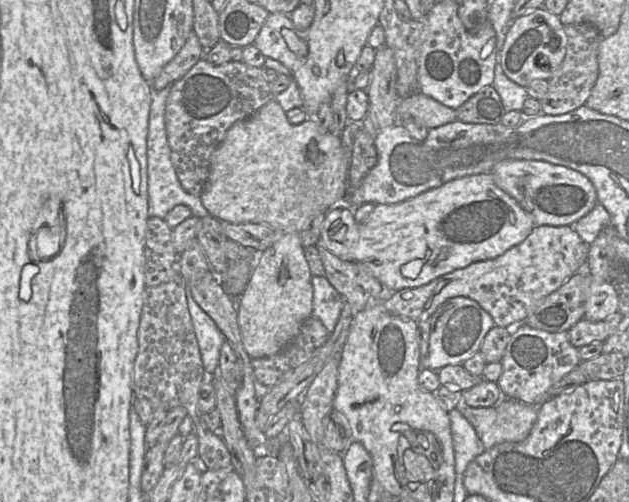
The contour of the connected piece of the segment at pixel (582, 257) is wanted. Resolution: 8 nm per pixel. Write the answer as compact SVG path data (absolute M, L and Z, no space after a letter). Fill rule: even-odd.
M535 226L523 242L504 254L494 259L474 262L465 268L440 276L426 285L387 293L383 295L384 306L395 316L417 322L430 319L438 307L448 299L463 296L478 302L492 317L496 326L507 327L524 323L542 299L557 290L573 274L586 269L588 253L589 245L581 239L573 226Z

